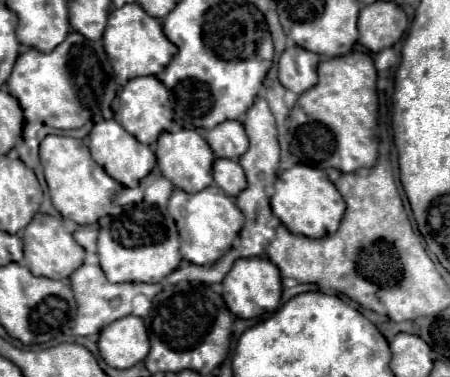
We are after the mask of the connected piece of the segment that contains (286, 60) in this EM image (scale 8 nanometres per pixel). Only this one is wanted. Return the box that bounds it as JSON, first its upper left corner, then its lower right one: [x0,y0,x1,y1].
[279,46,319,94]

